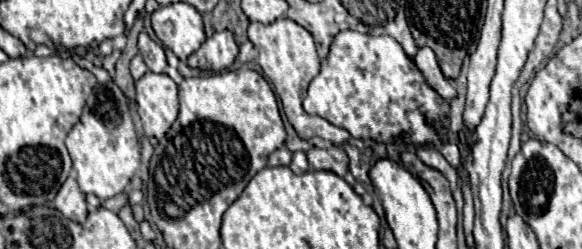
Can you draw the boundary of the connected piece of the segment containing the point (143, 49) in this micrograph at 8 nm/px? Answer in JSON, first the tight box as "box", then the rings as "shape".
{"box":[138,32,166,74],"shape":[[[146,32],[140,34],[138,38],[138,48],[140,48],[140,54],[148,66],[150,72],[156,72],[156,74],[164,74],[166,72],[166,54],[164,54],[164,48],[160,44],[156,44],[154,40],[150,40],[150,36]]]}

